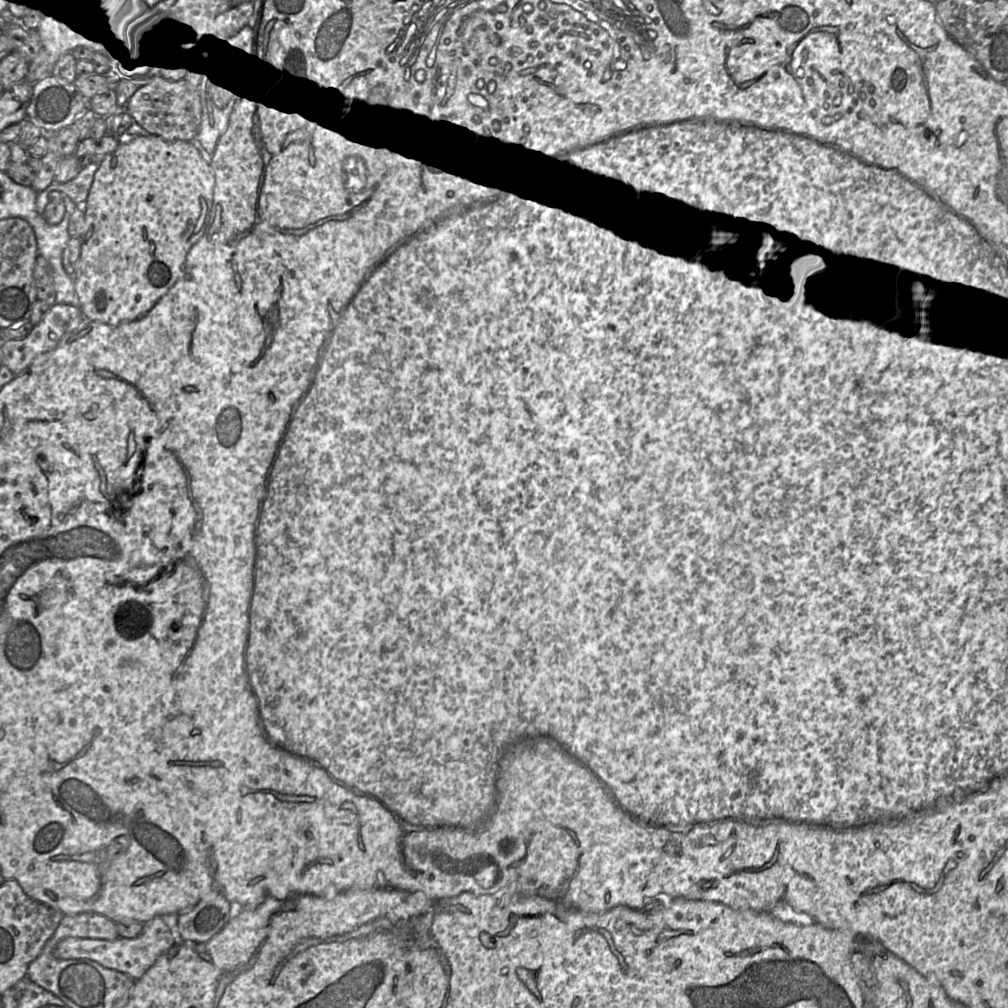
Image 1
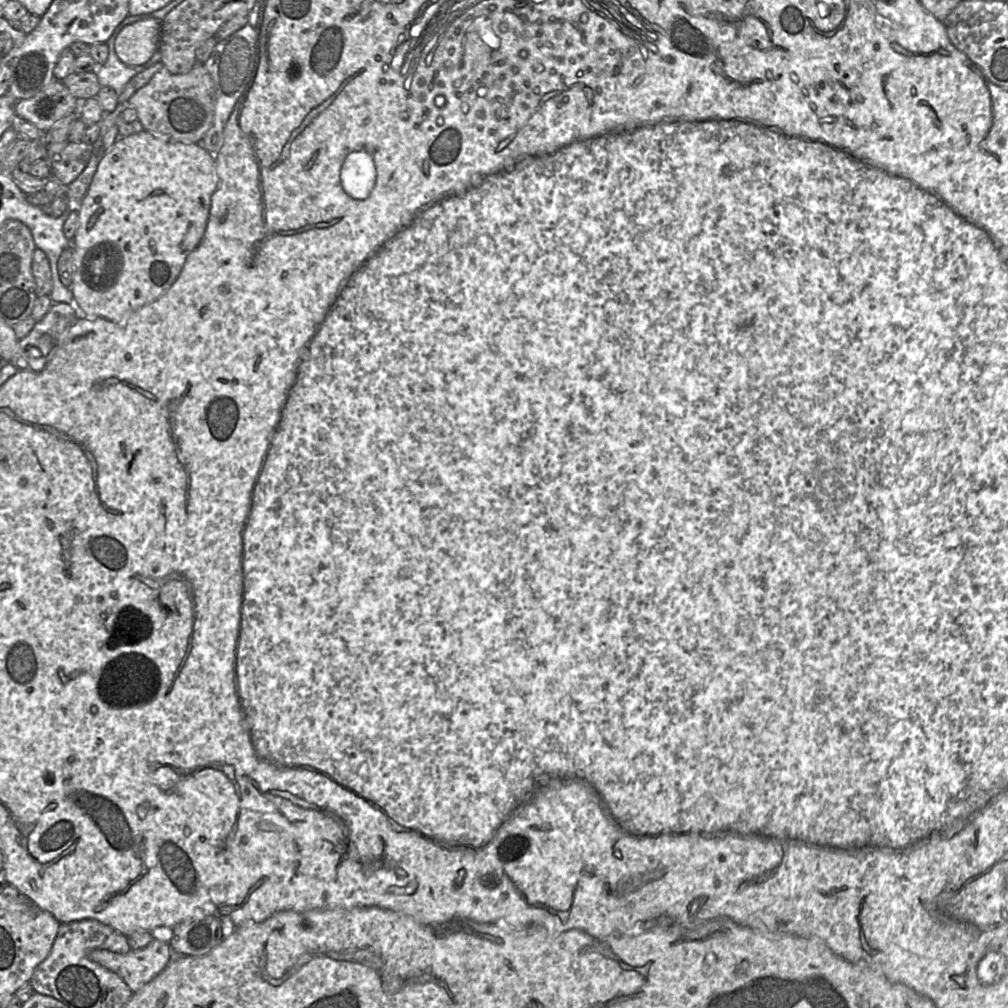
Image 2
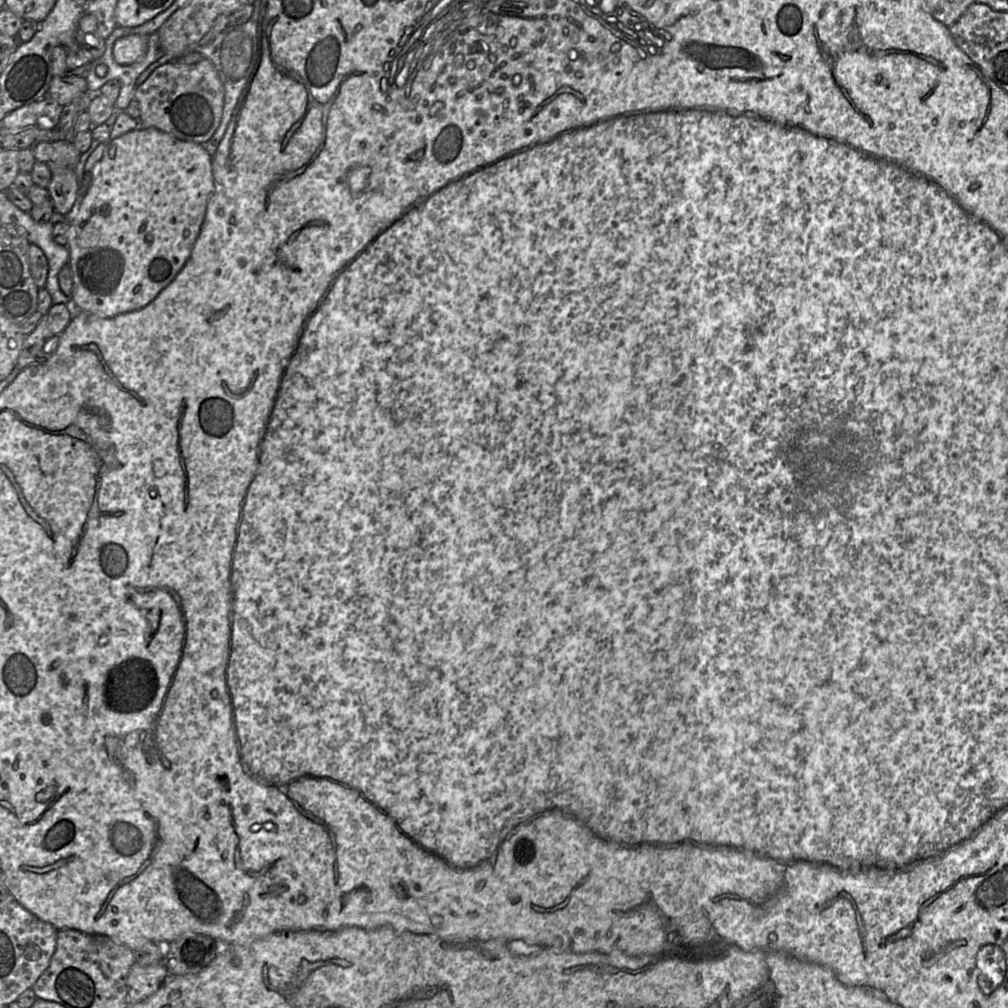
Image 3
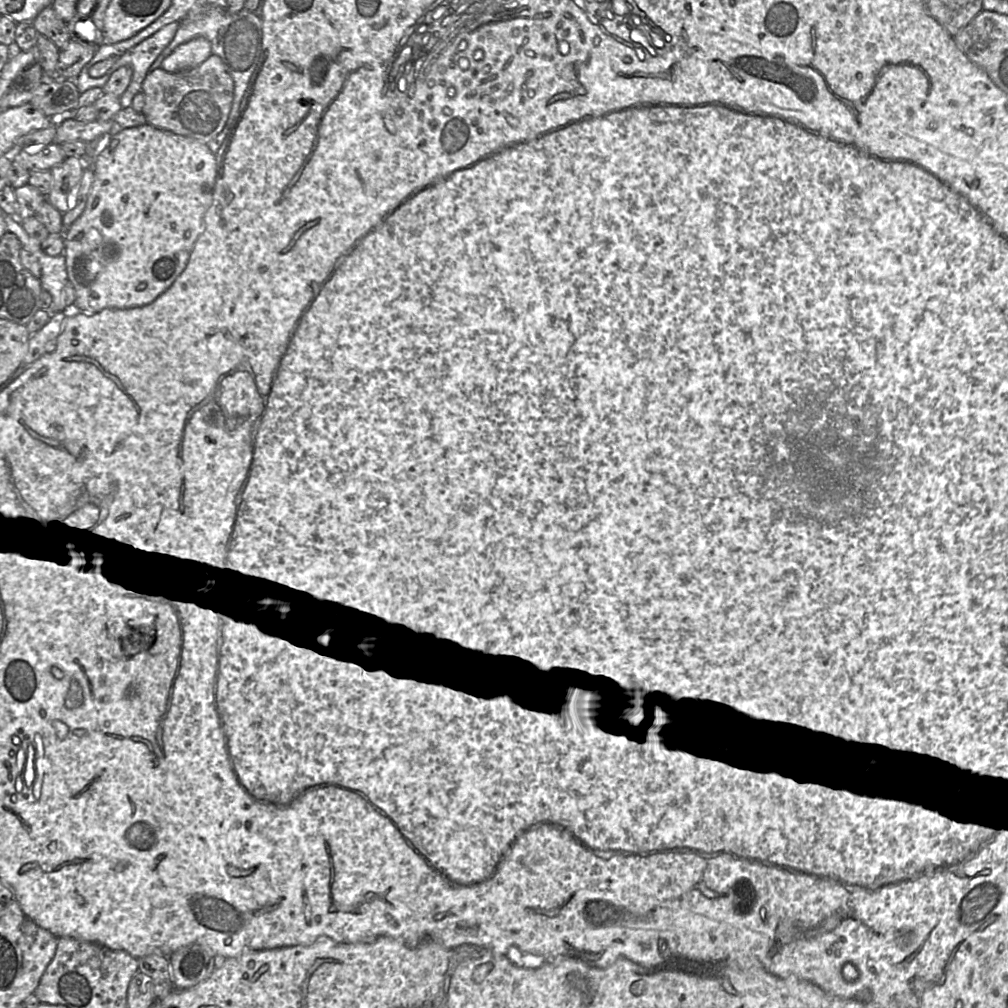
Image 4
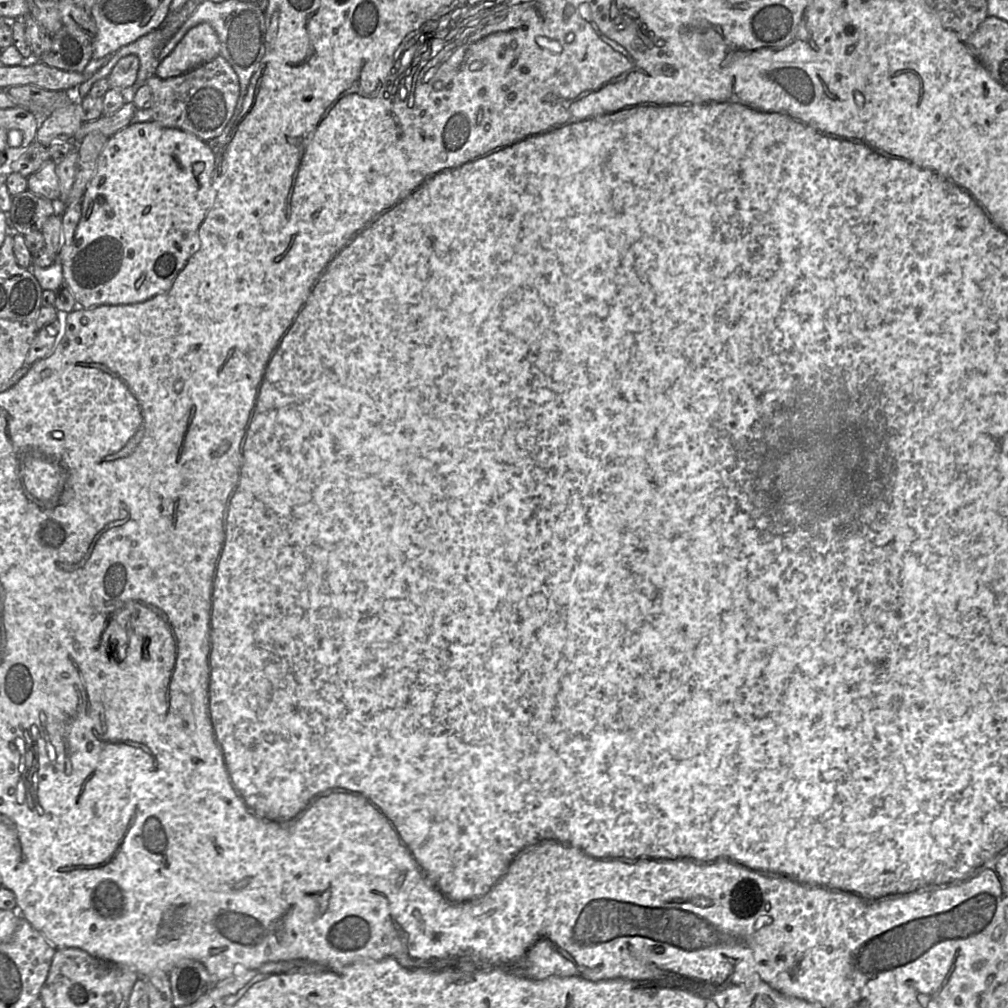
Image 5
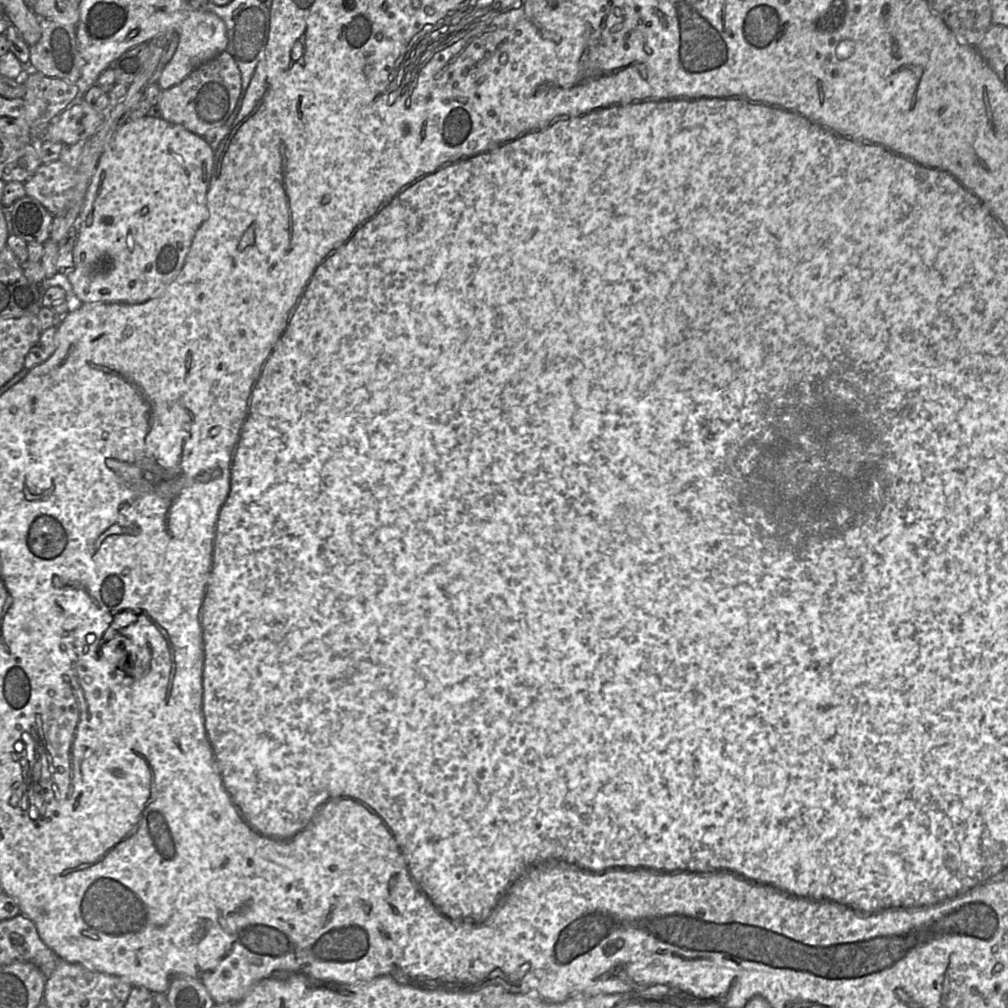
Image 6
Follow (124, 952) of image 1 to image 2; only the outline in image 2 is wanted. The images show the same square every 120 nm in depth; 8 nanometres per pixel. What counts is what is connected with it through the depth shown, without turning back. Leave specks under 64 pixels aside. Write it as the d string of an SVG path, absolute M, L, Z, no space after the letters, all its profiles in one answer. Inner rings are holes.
M154 939L145 948L125 954L105 949L93 949L88 957L119 975L133 993L159 975L172 959L168 943Z

